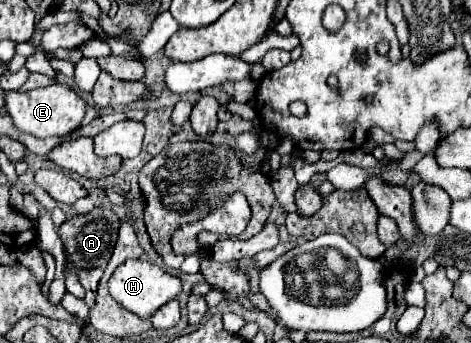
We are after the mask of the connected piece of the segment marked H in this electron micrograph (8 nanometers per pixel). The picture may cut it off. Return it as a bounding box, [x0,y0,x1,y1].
[109,260,181,318]

